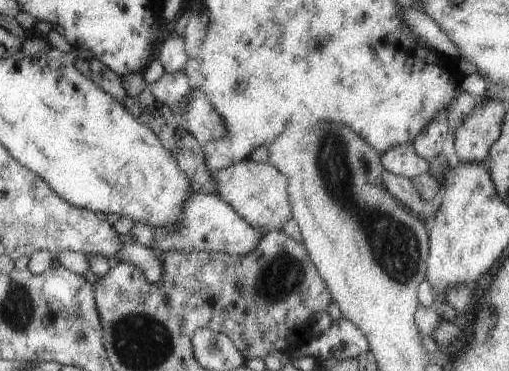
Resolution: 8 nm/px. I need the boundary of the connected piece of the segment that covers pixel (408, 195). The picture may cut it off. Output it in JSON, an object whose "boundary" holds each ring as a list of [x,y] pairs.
{"boundary":[[[384,170],[381,179],[389,195],[411,213],[423,220],[434,216],[437,200],[423,201],[414,190],[411,179]]]}

